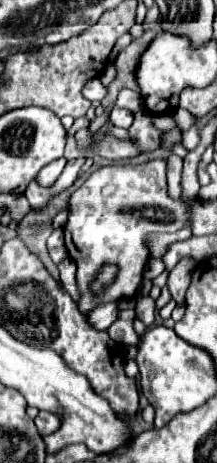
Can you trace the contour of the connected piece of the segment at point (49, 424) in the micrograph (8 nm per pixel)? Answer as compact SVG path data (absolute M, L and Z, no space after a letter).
M38 412L38 416L36 416L34 422L36 422L38 432L40 432L42 436L56 432L61 425L60 417L52 412Z

